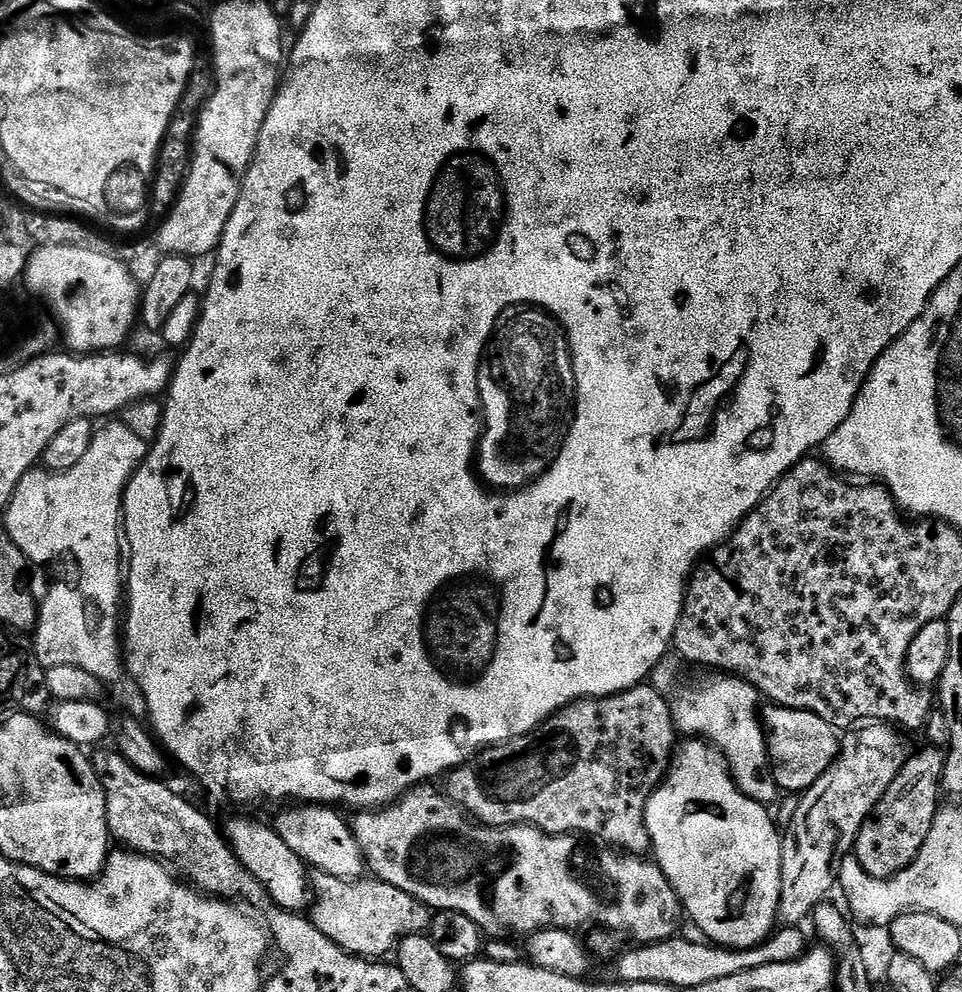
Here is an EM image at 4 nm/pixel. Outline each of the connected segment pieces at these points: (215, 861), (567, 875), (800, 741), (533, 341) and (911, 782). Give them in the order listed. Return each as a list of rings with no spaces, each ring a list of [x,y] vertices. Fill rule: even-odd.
[[[116,750],[100,752],[94,756],[96,773],[102,782],[102,790],[106,794],[106,818],[108,819],[108,834],[116,840],[121,849],[130,852],[141,852],[143,856],[155,856],[157,860],[171,866],[197,892],[206,896],[215,896],[233,902],[253,904],[260,908],[269,903],[268,894],[262,882],[242,866],[242,862],[234,854],[234,850],[219,827],[212,825],[212,820],[200,808],[195,808],[184,796],[179,796],[163,779],[147,776],[139,772],[126,758]]]
[[[428,782],[418,784],[414,788],[409,788],[393,804],[379,810],[360,810],[353,815],[356,817],[351,817],[352,833],[364,855],[367,871],[375,879],[386,882],[390,886],[398,886],[398,890],[406,890],[406,894],[410,894],[415,900],[428,905],[429,909],[436,912],[466,914],[466,918],[473,920],[488,938],[512,938],[515,937],[515,932],[531,934],[542,931],[544,928],[579,930],[578,928],[584,928],[587,924],[596,924],[592,926],[599,926],[601,929],[619,934],[621,937],[623,937],[622,935],[629,936],[630,939],[636,940],[634,942],[637,945],[656,944],[661,940],[670,940],[677,935],[678,925],[682,920],[682,905],[676,897],[676,891],[670,886],[666,874],[651,859],[641,858],[636,854],[625,854],[612,846],[601,847],[601,852],[588,852],[587,846],[580,841],[583,839],[579,835],[549,836],[547,832],[540,828],[534,828],[530,824],[506,824],[503,826],[481,824],[473,820],[464,809],[452,803],[443,791],[435,792],[432,787],[433,785]]]
[[[768,706],[763,709],[762,723],[768,741],[768,759],[772,762],[772,776],[776,785],[785,793],[802,794],[836,760],[840,752],[841,737],[818,714],[810,714],[793,708]]]
[[[535,306],[509,308],[500,315],[480,359],[478,386],[484,417],[478,475],[492,490],[527,488],[558,458],[576,411],[576,379],[564,329]]]
[[[923,746],[911,753],[902,766],[898,778],[890,782],[890,790],[882,794],[878,806],[866,818],[862,830],[858,830],[854,855],[856,861],[874,878],[888,880],[897,876],[906,866],[918,858],[922,842],[934,826],[936,813],[942,807],[942,781],[944,778],[944,752],[939,747]]]

